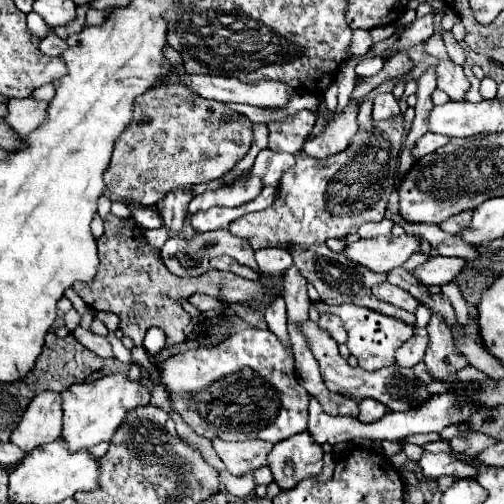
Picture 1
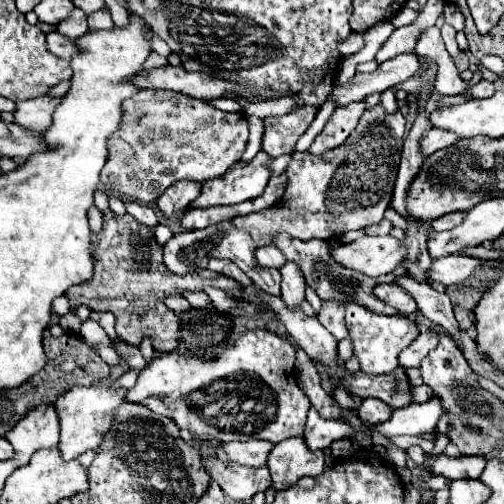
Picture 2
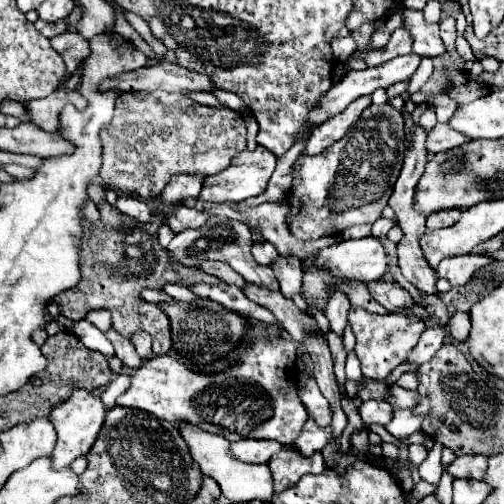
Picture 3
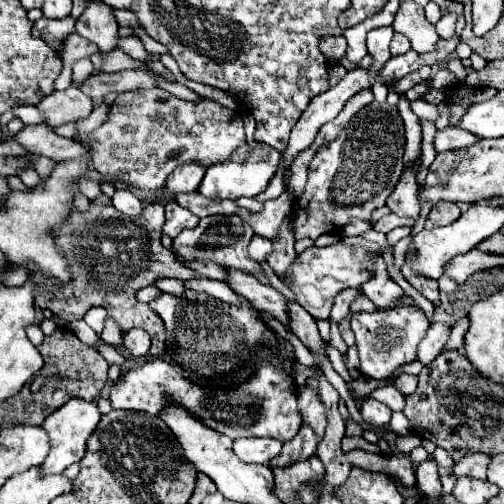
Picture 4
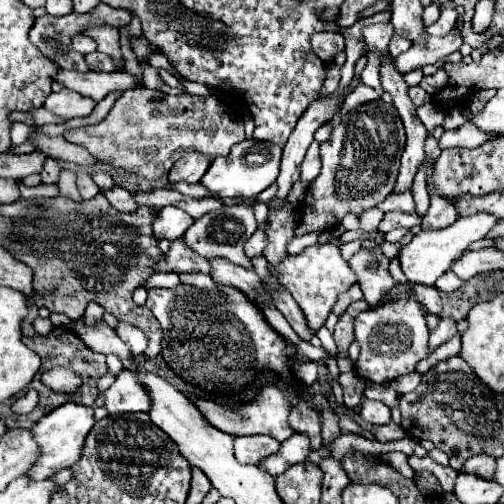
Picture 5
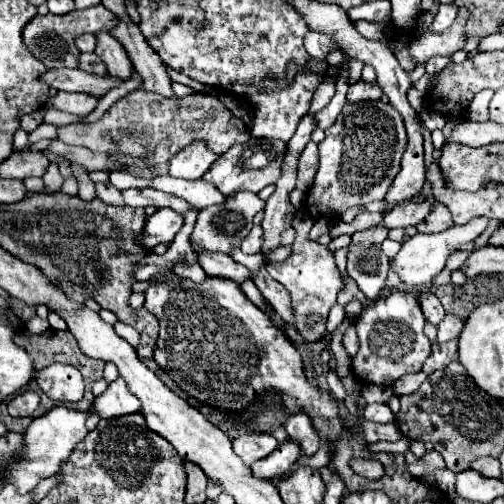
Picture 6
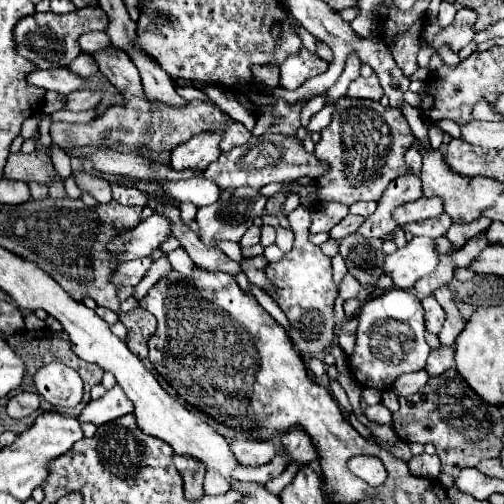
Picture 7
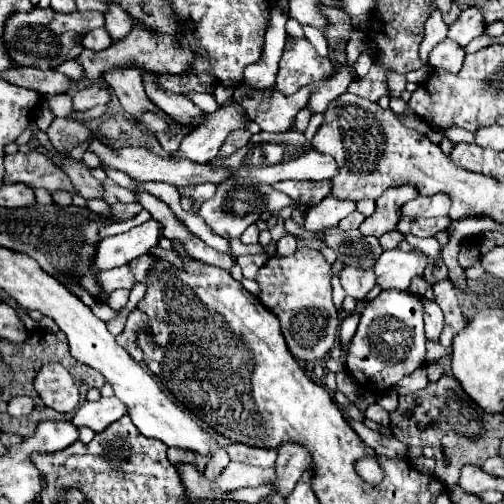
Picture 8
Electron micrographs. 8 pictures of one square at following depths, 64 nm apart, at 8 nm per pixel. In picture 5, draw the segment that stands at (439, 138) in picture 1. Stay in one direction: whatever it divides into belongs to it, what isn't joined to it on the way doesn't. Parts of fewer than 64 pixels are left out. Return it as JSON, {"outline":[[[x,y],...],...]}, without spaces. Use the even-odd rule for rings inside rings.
{"outline":[[[464,122],[460,128],[456,130],[450,130],[450,132],[444,132],[438,146],[444,150],[444,148],[478,148],[480,144],[484,144],[486,140],[492,140],[492,138],[498,138],[500,134],[496,132],[484,132],[480,130],[476,124],[470,124],[470,122]]]}

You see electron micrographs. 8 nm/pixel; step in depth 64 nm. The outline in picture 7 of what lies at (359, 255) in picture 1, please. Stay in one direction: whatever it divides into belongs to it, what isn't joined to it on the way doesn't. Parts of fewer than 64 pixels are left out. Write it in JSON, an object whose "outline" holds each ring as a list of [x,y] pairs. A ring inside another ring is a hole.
{"outline":[[[298,206],[294,212],[288,214],[288,220],[292,228],[298,228],[294,248],[288,254],[284,254],[280,262],[268,264],[262,272],[266,274],[270,284],[276,286],[276,304],[282,308],[282,312],[286,314],[290,322],[288,336],[292,344],[302,356],[310,356],[310,354],[318,354],[326,350],[334,342],[336,322],[334,322],[332,312],[334,312],[334,300],[338,292],[332,282],[330,258],[326,258],[318,246],[310,244],[310,210],[304,206]]]}

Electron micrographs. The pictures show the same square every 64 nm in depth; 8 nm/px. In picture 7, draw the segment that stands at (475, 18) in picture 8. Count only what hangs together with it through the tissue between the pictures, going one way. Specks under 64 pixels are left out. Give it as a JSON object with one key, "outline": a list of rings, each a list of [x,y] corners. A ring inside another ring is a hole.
{"outline":[[[460,8],[454,22],[446,26],[440,34],[430,36],[428,32],[422,34],[422,44],[432,44],[434,48],[442,44],[450,44],[456,52],[460,52],[472,38],[474,38],[474,22],[476,22],[476,12],[470,8]]]}

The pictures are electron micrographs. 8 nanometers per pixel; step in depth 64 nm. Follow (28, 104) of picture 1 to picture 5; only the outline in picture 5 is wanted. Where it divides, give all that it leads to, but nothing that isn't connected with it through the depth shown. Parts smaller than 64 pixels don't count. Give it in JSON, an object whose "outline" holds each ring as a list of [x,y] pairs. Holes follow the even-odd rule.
{"outline":[[[68,90],[52,92],[44,102],[44,108],[48,108],[50,112],[54,112],[56,116],[60,116],[64,120],[88,116],[94,106],[96,106],[96,102],[92,98],[86,98],[78,92],[68,92]]]}

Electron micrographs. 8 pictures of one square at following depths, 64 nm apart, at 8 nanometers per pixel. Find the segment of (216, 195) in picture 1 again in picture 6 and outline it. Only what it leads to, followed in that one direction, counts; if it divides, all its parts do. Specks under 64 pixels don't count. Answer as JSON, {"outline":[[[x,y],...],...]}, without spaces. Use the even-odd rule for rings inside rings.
{"outline":[[[250,138],[246,144],[238,144],[238,146],[232,146],[228,152],[224,152],[212,166],[210,170],[202,176],[206,182],[214,184],[224,196],[228,194],[236,194],[240,190],[248,190],[248,192],[260,192],[264,186],[268,184],[276,184],[276,180],[280,178],[282,174],[282,164],[284,164],[284,158],[286,158],[286,152],[288,152],[288,144],[282,142],[282,140],[254,140]],[[260,152],[266,154],[266,164],[262,168],[252,168],[250,166],[250,158]]]}

